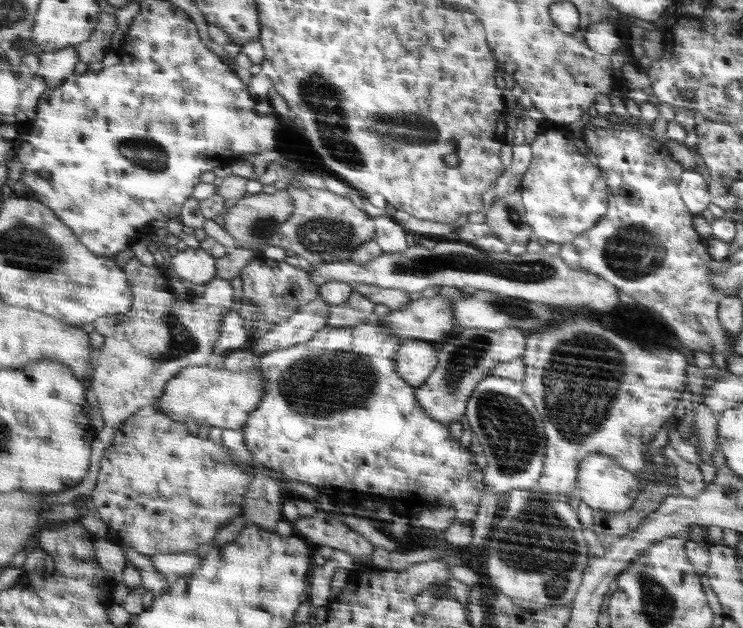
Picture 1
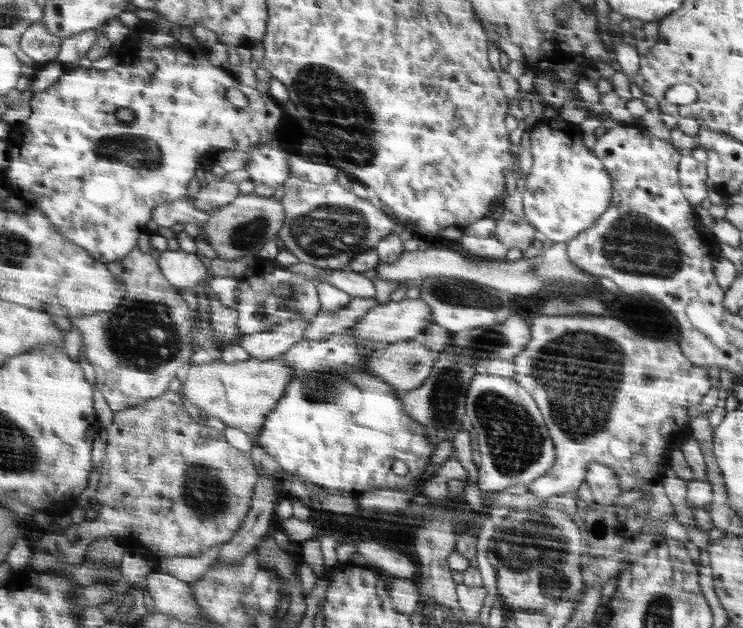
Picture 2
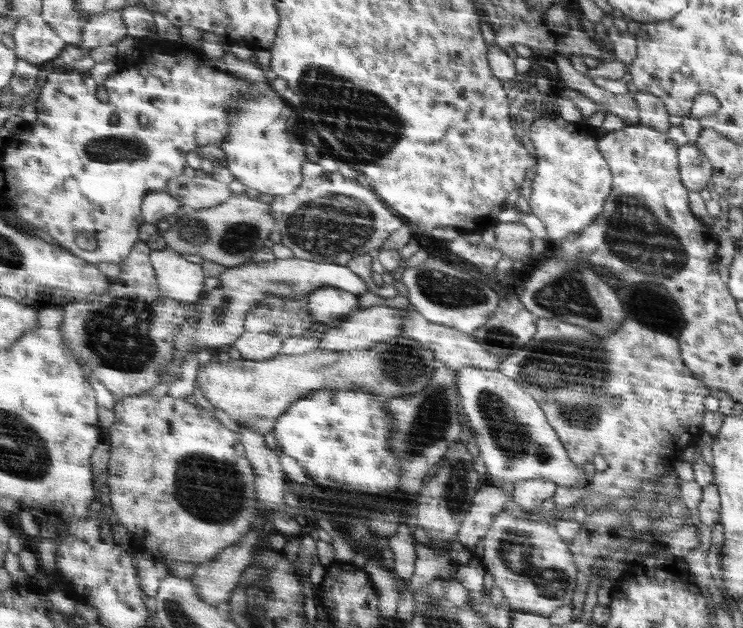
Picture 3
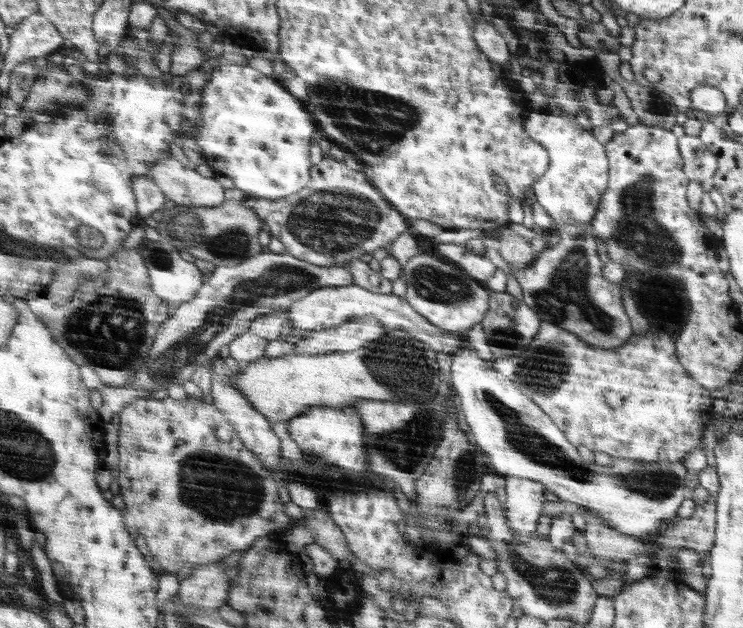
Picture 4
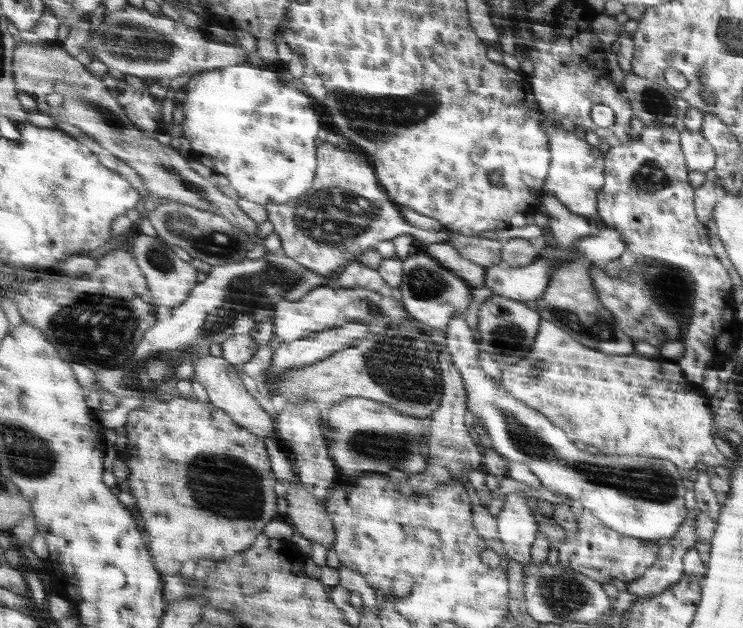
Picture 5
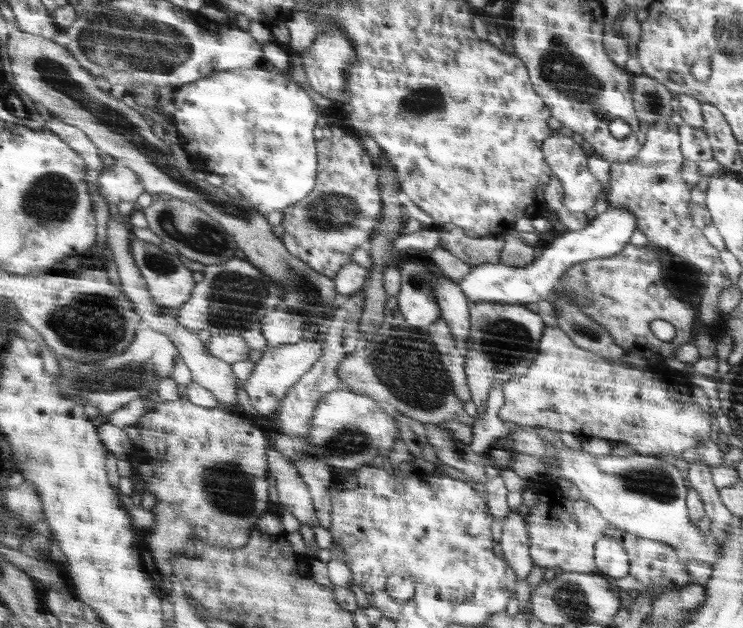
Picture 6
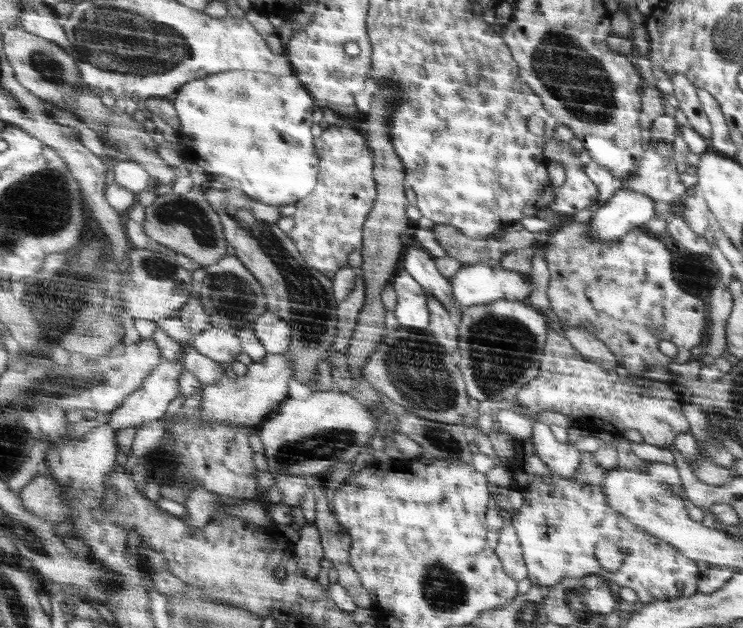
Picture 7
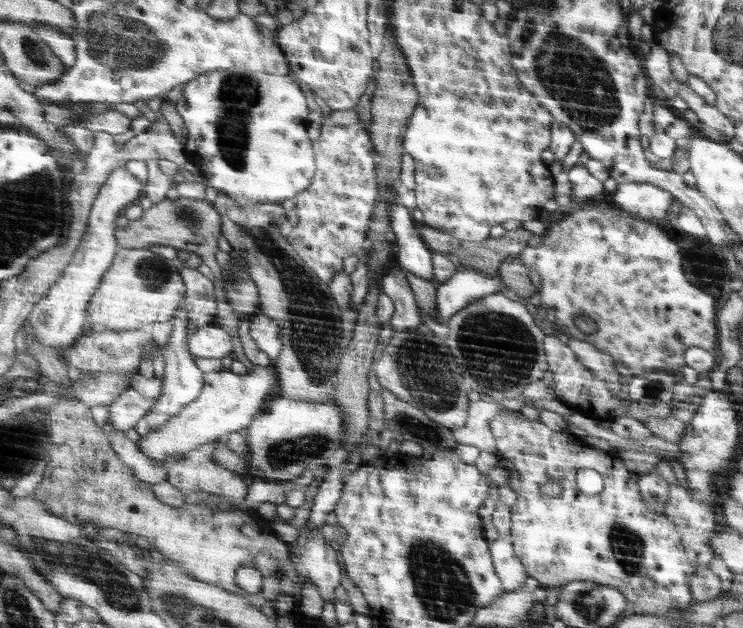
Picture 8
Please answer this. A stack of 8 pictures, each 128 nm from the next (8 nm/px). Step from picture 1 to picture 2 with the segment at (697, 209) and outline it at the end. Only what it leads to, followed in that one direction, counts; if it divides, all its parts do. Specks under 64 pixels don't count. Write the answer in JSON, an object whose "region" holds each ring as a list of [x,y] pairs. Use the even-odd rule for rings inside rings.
{"region":[[[691,149],[681,150],[679,164],[680,188],[686,200],[692,205],[699,206],[708,196],[706,186],[707,166],[691,155]]]}

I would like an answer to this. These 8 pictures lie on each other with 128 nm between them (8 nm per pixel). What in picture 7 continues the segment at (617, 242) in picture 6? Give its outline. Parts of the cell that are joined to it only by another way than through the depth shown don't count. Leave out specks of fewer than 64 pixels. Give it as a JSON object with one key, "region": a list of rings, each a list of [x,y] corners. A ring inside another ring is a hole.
{"region":[[[617,188],[611,199],[594,209],[592,239],[618,240],[630,229],[638,228],[656,214],[652,197],[632,189]],[[481,263],[463,266],[450,282],[454,303],[463,309],[502,299],[521,302],[532,289],[531,278]]]}

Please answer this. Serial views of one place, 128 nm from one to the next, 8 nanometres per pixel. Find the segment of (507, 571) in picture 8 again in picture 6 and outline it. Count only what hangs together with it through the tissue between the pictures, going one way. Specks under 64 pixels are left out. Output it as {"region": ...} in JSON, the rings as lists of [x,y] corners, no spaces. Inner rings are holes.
{"region":[[[510,510],[510,514],[501,523],[502,536],[499,544],[502,554],[512,570],[520,578],[526,578],[533,568],[533,562],[529,556],[530,534],[525,517]]]}

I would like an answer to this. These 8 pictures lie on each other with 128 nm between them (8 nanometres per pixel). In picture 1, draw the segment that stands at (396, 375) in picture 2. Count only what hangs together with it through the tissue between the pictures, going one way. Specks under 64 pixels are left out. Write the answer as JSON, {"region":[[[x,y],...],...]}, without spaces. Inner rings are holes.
{"region":[[[416,339],[402,341],[396,353],[396,372],[412,387],[419,387],[439,364],[437,345]]]}

